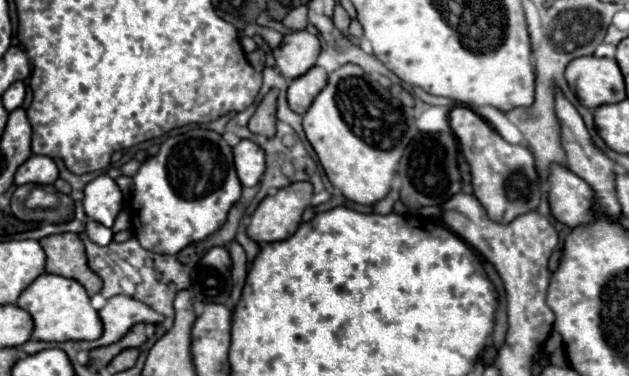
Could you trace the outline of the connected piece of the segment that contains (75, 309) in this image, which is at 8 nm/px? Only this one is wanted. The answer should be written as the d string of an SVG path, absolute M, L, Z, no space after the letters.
M56 274L38 276L18 298L16 306L26 310L34 320L32 338L42 342L66 342L66 340L96 340L102 332L98 312L90 306L90 298L82 284Z

